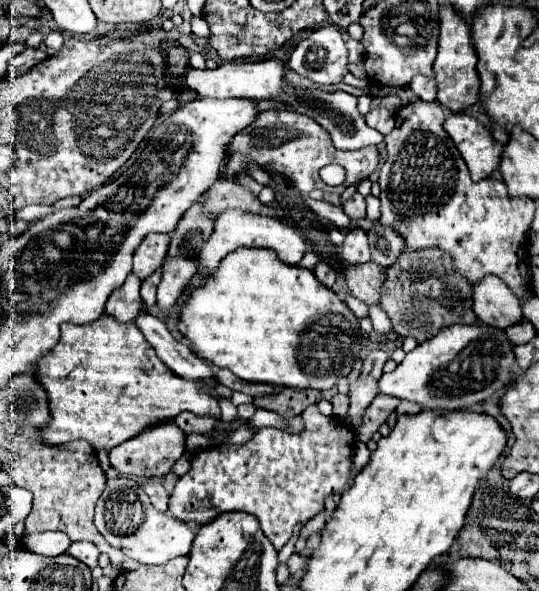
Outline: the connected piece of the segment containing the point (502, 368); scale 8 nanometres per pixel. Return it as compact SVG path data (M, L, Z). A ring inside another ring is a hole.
M456 324L442 328L434 338L418 344L412 352L406 354L396 370L382 374L378 392L416 402L424 410L468 410L506 388L512 382L514 364L514 344L506 338L504 330L496 330L484 324Z

